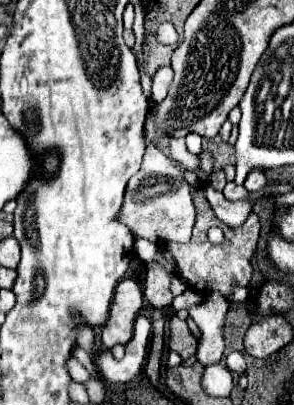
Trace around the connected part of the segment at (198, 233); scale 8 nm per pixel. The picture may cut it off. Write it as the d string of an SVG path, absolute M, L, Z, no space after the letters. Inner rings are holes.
M205 185L201 187L191 187L191 195L193 195L193 201L195 201L195 209L197 209L197 221L195 221L195 229L193 229L193 235L191 235L191 241L189 243L165 243L165 251L171 253L171 257L175 259L175 275L181 277L191 289L195 289L197 293L201 295L211 295L211 293L221 293L225 299L231 297L235 285L239 287L247 287L249 285L249 279L251 279L251 259L253 259L253 253L255 253L255 247L257 247L257 239L259 239L259 219L255 213L249 213L249 217L245 219L245 223L241 227L229 227L225 223L221 223L209 201L205 199ZM211 227L221 227L223 233L225 233L225 239L227 239L227 245L225 247L217 247L217 245L211 245L207 241L207 231Z

